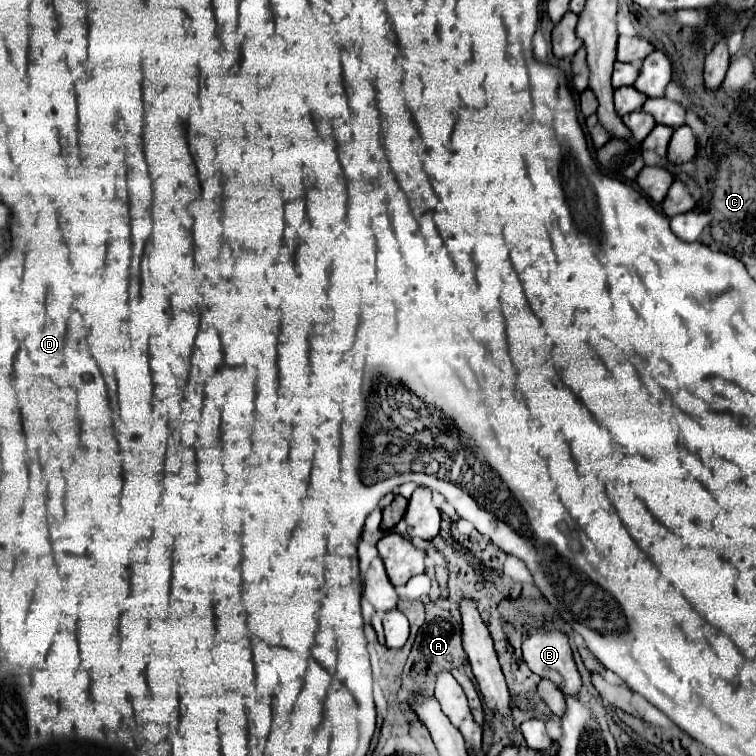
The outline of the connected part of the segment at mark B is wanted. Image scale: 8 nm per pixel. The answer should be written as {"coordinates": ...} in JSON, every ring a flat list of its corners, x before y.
{"coordinates":[[530,632,522,652,534,674,554,682,568,696,580,696,582,682,564,632]]}

